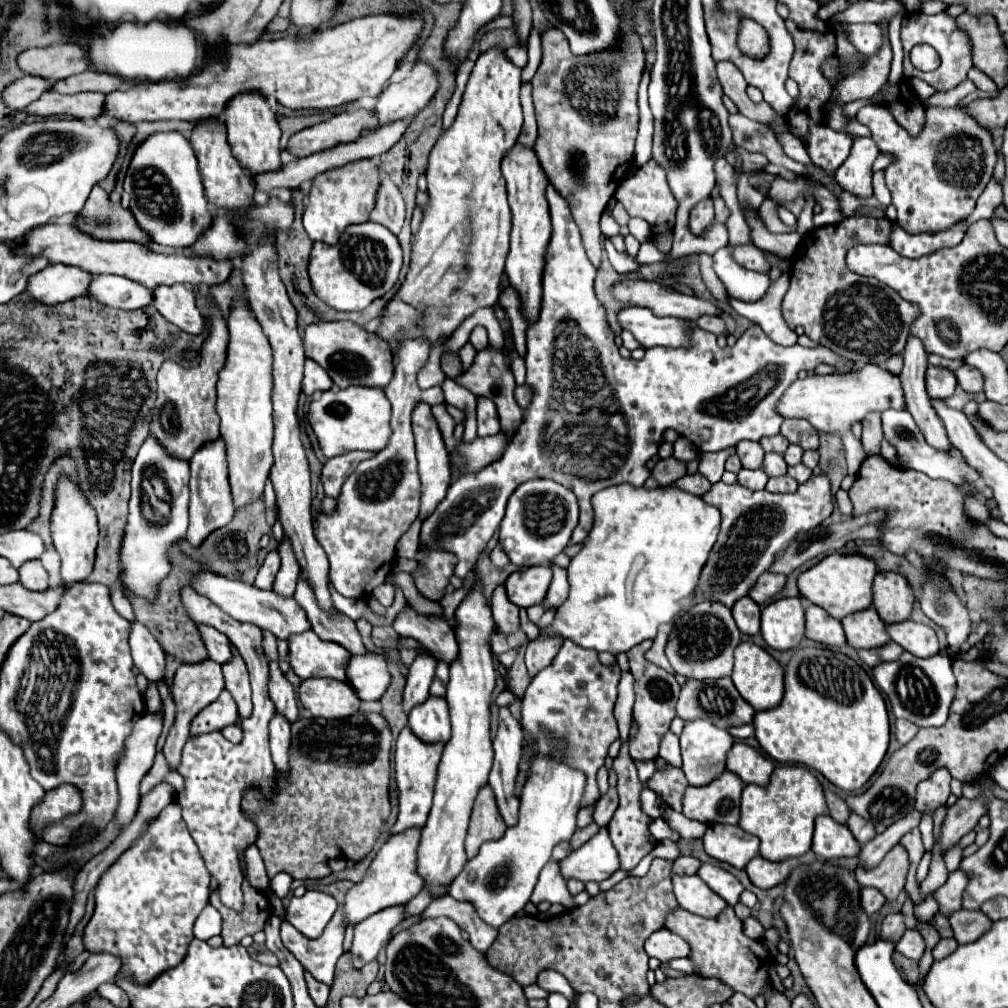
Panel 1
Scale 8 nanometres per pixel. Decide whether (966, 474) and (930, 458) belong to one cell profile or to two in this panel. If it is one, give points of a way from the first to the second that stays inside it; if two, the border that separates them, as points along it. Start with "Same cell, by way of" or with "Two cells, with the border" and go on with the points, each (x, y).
Same cell, by way of (948, 470)

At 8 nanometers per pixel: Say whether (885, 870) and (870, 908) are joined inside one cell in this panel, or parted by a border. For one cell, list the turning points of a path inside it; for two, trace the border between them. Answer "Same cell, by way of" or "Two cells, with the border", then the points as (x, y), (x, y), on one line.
Two cells, with the border (863, 888), (875, 887), (876, 889), (879, 889), (886, 896), (887, 902)

